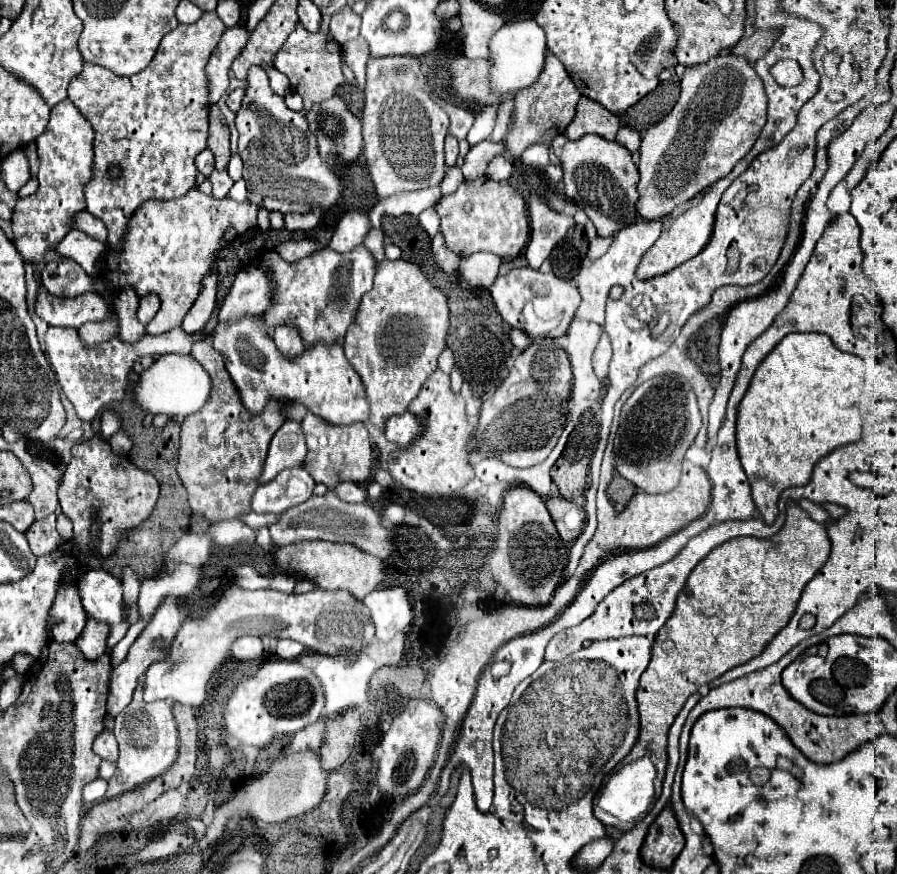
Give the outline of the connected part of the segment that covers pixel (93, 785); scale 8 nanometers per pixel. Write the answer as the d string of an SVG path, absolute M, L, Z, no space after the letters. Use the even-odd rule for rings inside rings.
M95 779L83 789L83 801L85 803L97 803L105 797L105 791L107 791L107 781Z

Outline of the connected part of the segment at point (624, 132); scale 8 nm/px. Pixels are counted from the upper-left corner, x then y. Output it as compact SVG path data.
M623 125L623 127L619 129L617 141L619 141L627 151L631 151L631 153L635 153L635 151L639 149L639 145L641 145L639 131L635 131L633 127L627 127L627 125Z

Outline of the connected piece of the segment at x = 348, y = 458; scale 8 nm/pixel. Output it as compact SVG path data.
M287 403L285 405L287 419L293 421L303 421L303 435L307 443L307 459L305 459L305 469L309 475L315 479L315 483L323 483L329 489L333 489L337 483L351 481L351 483L363 483L371 475L371 465L373 465L373 451L369 443L369 433L363 423L353 423L353 425L329 425L323 419L319 421L313 413L307 413L305 407L299 403Z

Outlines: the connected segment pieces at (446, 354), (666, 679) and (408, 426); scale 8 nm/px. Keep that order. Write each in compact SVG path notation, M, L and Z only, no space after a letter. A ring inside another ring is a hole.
M445 347L445 349L443 349L443 353L439 355L439 369L441 369L441 371L445 371L445 373L451 373L453 365L455 365L453 351L451 351L449 347Z
M795 501L787 503L787 521L783 529L771 539L753 539L753 537L739 537L727 541L713 549L689 575L687 585L677 597L677 605L673 615L667 623L659 629L655 637L655 645L651 651L651 661L645 673L641 675L641 683L637 689L637 703L639 703L639 739L631 753L621 761L621 765L633 763L643 755L649 755L655 769L655 785L661 787L667 767L667 733L673 725L677 713L683 709L685 701L697 693L701 685L717 679L725 671L743 665L757 657L765 645L789 623L791 615L795 613L797 601L801 597L803 587L807 581L825 565L831 551L831 543L827 537L825 525L813 521Z
M411 413L389 417L389 421L385 421L387 439L399 447L407 447L417 437L417 433L421 433L421 429L423 429L423 423Z

